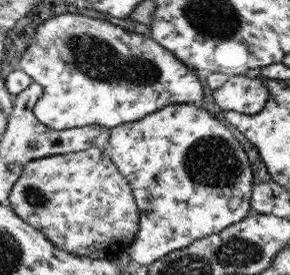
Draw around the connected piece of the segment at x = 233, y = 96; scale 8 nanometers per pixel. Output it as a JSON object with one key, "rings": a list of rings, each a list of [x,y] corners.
{"rings":[[[232,75],[221,88],[213,93],[215,102],[221,110],[240,112],[240,114],[259,114],[270,99],[270,90],[261,79],[247,75]]]}

